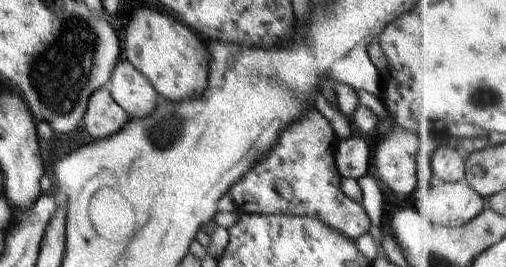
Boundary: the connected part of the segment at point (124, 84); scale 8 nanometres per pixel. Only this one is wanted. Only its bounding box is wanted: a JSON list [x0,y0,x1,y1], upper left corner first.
[107,59,157,119]

